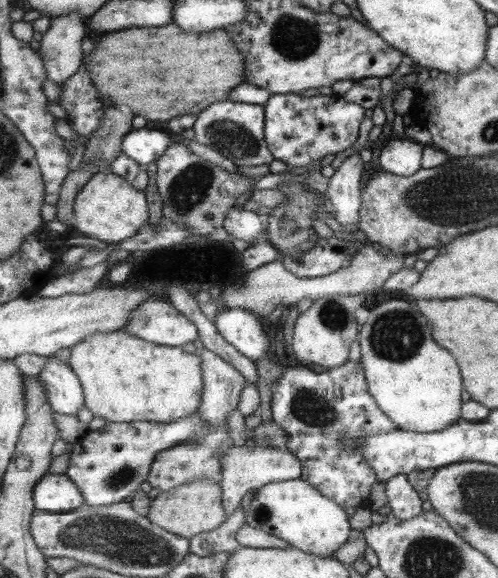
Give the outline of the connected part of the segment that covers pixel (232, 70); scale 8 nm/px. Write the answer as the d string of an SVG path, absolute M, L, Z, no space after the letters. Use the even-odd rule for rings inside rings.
M175 23L161 27L131 27L103 35L95 48L84 55L83 67L90 72L95 88L109 96L119 108L129 106L131 112L150 121L169 122L177 116L198 115L210 104L227 100L232 91L243 83L247 60L236 45L229 31L217 29L211 32L189 34Z

